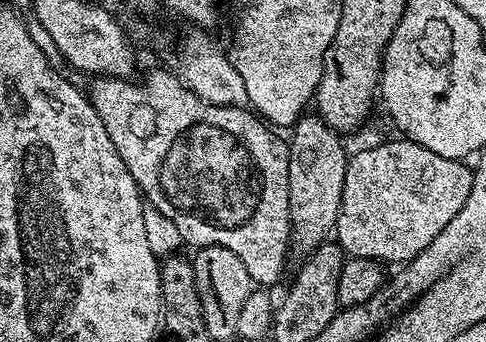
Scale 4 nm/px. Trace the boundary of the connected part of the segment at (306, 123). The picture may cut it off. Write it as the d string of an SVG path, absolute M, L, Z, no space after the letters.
M304 115L290 130L287 154L289 155L289 219L291 244L302 255L309 255L317 246L328 240L341 211L341 195L345 187L345 171L349 160L343 150L344 138L331 129L317 115Z

